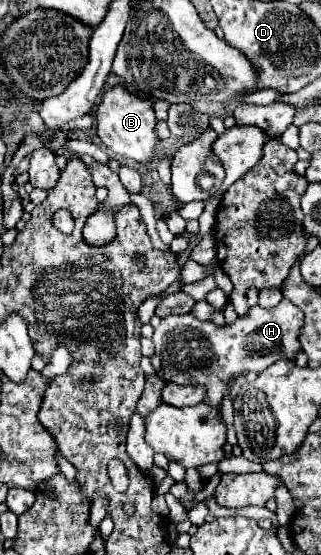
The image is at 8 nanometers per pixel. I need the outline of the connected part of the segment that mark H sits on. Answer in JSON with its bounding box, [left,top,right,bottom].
[152,300,304,408]

